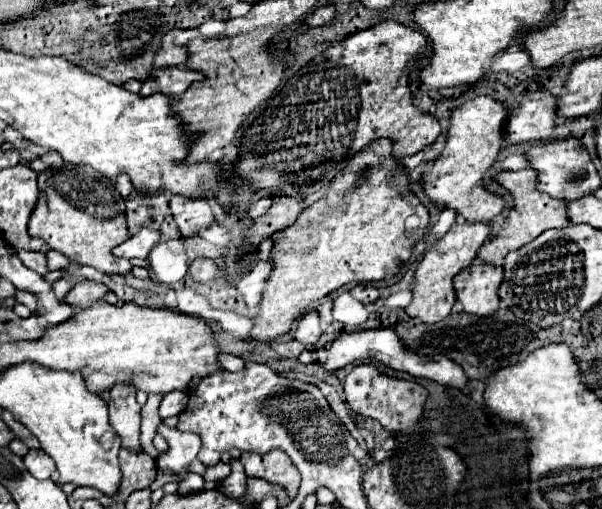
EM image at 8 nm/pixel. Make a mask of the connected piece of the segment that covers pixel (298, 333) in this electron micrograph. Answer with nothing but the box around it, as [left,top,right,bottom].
[293,312,321,344]

